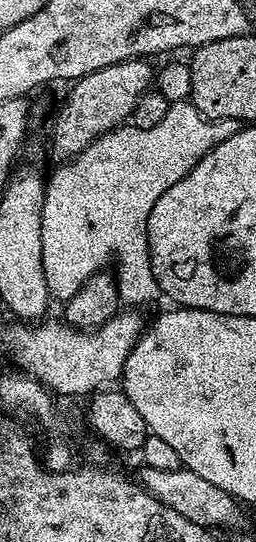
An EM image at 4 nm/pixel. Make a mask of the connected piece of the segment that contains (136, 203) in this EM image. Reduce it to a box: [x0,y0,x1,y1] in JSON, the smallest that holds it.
[41,101,240,309]

